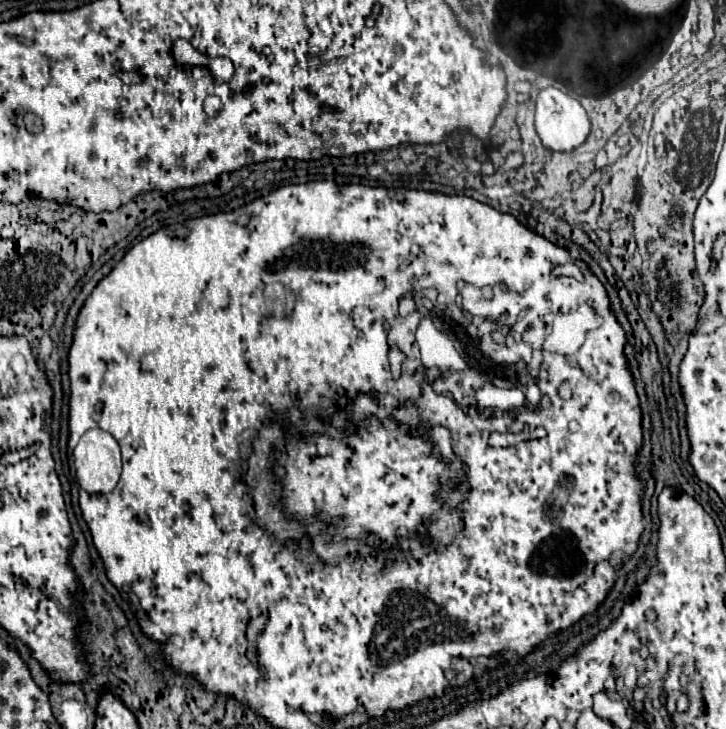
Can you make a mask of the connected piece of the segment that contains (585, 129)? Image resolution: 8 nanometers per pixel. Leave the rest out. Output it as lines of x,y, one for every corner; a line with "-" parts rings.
545,88
539,92
537,96
537,110
535,110
535,128
539,138
543,140
543,144
549,150
557,150
557,152
573,152
575,148
579,148
591,130
591,122
589,116
585,112
585,108
571,98
569,94
557,90
557,88

